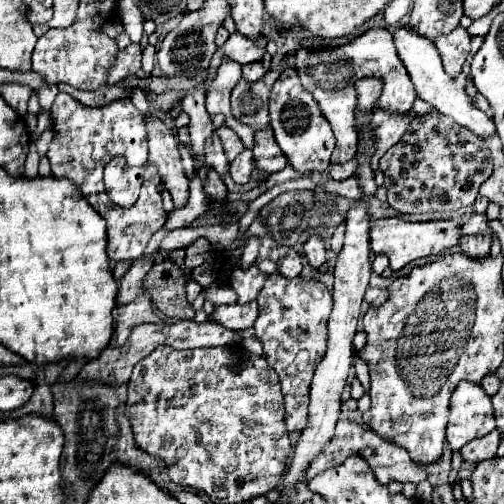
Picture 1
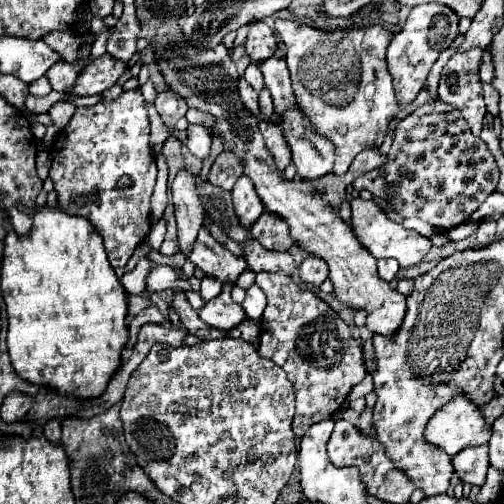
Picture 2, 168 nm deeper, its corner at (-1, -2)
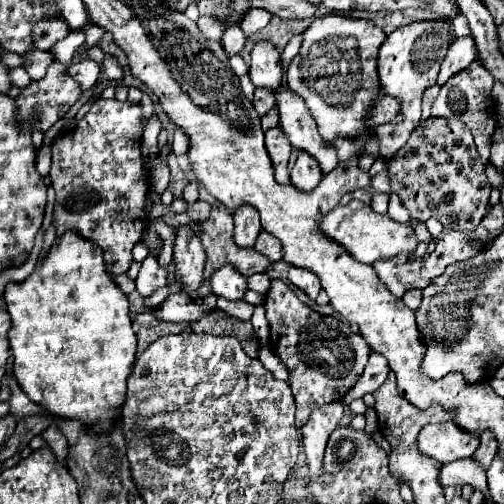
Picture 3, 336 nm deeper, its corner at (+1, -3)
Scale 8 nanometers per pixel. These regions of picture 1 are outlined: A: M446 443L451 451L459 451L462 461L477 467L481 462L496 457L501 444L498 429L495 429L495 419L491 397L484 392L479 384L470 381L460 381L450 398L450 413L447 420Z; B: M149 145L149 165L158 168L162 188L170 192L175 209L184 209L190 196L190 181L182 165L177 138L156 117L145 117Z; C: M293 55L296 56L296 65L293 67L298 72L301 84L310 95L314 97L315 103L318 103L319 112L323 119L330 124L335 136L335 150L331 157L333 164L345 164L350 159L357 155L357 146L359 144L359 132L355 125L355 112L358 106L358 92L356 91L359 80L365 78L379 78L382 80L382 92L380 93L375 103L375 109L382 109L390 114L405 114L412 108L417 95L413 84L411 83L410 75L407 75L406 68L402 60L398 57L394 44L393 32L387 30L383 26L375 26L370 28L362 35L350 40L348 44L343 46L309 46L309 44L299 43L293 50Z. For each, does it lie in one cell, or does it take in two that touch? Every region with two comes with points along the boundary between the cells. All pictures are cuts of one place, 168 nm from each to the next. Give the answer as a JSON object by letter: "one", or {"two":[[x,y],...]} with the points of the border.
{"A":{"two":[[495,429],[466,442],[458,450]]},"B":"one","C":"one"}

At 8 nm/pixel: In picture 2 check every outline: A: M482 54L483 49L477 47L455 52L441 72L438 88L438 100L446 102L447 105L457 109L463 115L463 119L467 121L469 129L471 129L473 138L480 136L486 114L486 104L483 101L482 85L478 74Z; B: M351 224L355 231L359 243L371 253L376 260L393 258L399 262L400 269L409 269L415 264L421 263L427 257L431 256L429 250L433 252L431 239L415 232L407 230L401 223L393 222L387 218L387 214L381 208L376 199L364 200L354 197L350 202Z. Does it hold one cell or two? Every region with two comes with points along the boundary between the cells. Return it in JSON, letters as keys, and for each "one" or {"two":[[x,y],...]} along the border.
{"A":"one","B":"one"}

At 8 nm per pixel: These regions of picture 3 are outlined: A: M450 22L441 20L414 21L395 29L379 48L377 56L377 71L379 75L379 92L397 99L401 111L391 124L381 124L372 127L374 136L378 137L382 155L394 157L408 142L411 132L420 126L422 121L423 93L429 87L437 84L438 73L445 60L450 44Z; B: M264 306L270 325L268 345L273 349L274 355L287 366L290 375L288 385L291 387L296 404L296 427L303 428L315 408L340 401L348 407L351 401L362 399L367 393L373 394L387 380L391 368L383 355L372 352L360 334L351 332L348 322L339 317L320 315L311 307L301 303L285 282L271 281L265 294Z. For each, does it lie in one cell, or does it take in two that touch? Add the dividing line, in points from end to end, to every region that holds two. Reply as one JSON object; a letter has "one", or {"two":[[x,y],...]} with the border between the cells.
{"A":"one","B":{"two":[[371,351],[359,378],[340,400]]}}

